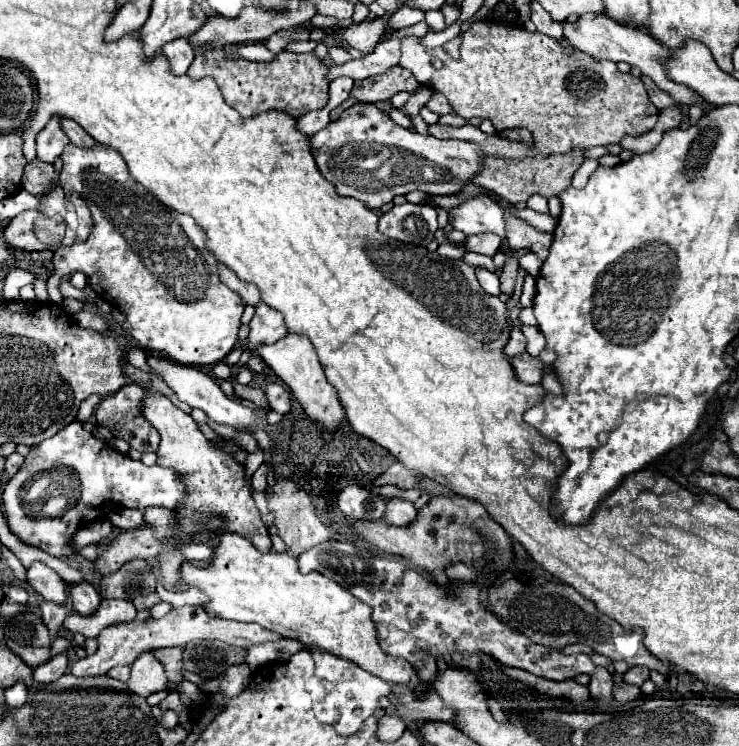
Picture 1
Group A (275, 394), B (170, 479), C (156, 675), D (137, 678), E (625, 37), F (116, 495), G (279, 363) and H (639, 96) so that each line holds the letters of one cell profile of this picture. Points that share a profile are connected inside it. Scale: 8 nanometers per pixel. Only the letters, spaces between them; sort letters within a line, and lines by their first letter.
A
B F
C D
E
G
H

